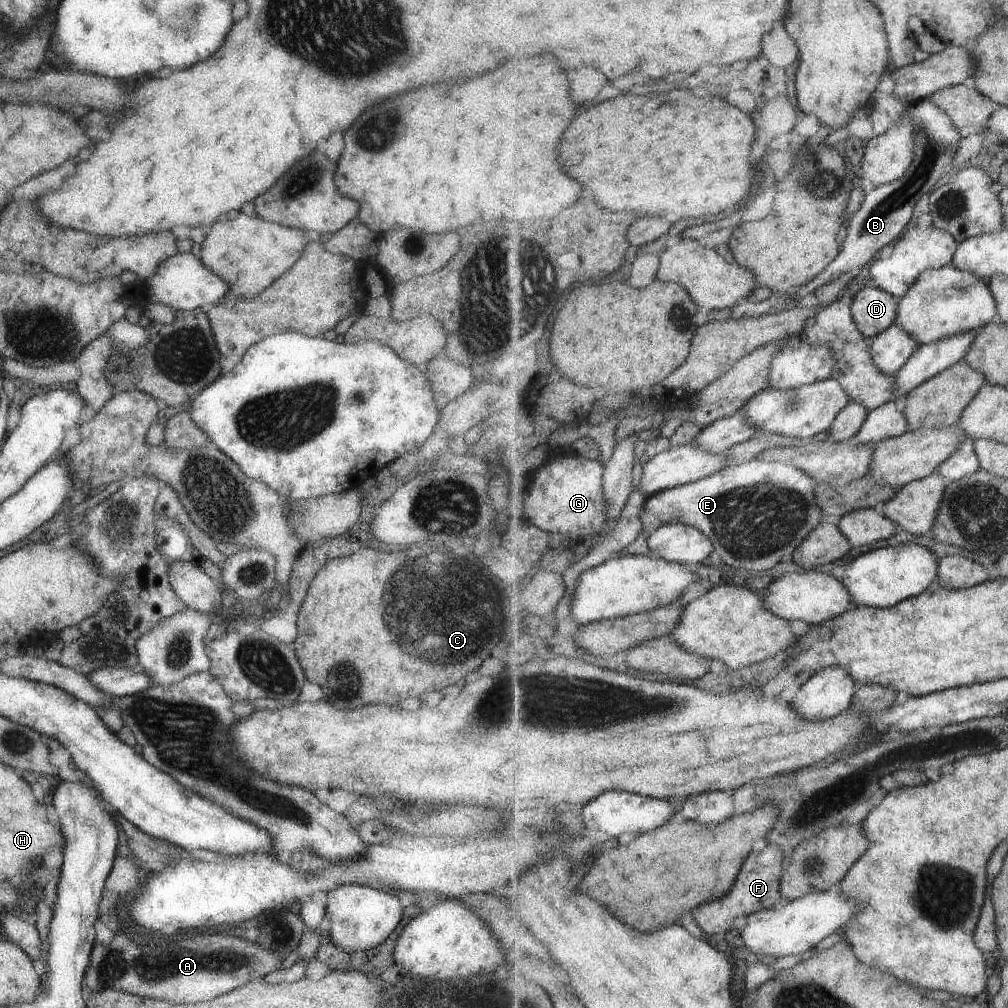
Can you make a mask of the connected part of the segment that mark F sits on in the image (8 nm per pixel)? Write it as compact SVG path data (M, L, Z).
M768 845L762 852L752 852L744 862L736 884L733 885L731 892L723 898L705 903L693 910L692 917L697 922L699 928L707 934L717 934L717 932L727 932L733 920L739 916L748 917L753 913L773 909L780 906L784 901L780 889L782 883L781 870L786 859L784 850L777 845Z

